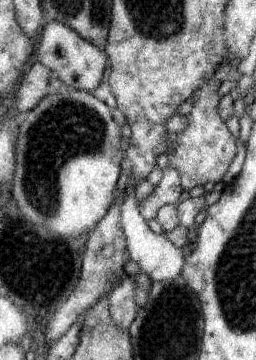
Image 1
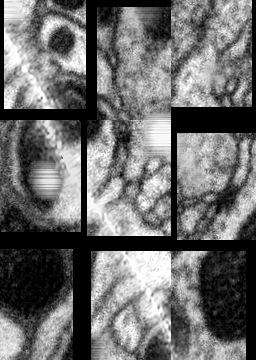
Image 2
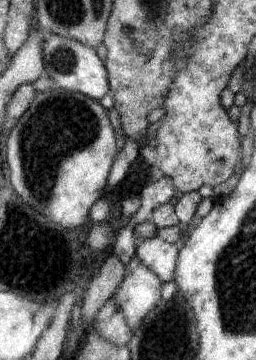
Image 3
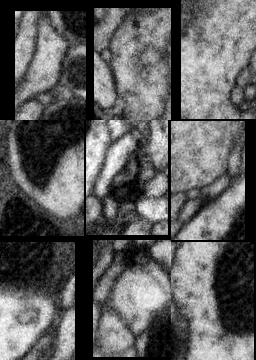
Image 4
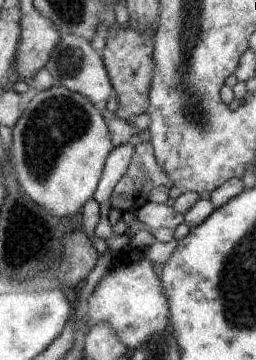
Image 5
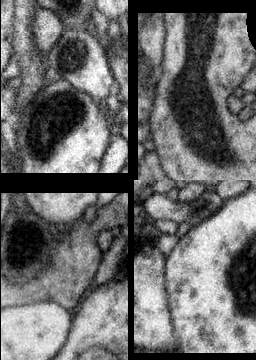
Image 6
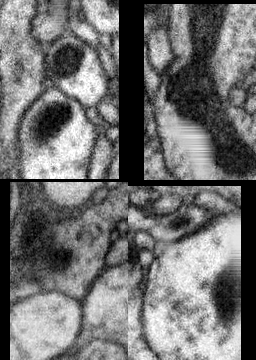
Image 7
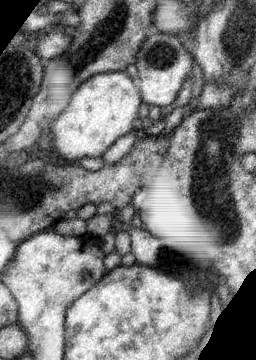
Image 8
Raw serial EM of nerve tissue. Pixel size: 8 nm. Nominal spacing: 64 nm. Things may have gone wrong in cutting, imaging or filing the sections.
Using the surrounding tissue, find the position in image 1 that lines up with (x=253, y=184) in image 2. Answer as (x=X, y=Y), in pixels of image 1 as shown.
(x=250, y=176)

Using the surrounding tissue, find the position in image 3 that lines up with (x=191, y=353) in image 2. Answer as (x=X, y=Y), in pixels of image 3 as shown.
(x=207, y=346)

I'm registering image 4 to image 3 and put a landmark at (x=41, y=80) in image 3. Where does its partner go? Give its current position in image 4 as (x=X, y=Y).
(x=56, y=91)

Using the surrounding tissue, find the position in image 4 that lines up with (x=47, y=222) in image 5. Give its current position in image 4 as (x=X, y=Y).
(x=46, y=218)

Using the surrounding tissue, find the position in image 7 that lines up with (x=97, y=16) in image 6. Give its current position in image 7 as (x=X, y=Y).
(x=88, y=21)

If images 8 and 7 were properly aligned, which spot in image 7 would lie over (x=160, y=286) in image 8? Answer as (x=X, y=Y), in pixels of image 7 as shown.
(x=200, y=253)

